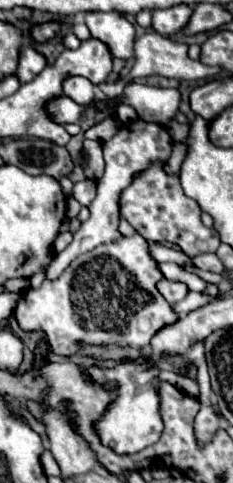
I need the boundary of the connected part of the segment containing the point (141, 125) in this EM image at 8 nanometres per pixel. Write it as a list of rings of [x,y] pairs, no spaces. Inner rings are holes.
[[[134,120],[130,124],[124,124],[108,142],[102,144],[104,150],[104,174],[102,178],[96,180],[96,198],[90,202],[90,218],[86,222],[82,222],[82,226],[78,228],[78,232],[74,232],[72,242],[66,246],[64,252],[56,254],[54,262],[48,268],[46,278],[58,278],[58,274],[62,274],[62,270],[80,254],[94,250],[100,244],[112,244],[116,240],[122,238],[122,234],[118,232],[118,222],[120,222],[120,196],[124,192],[126,186],[130,186],[132,178],[136,172],[142,172],[146,166],[150,166],[150,162],[162,160],[166,162],[170,158],[172,152],[172,138],[166,130],[166,126],[160,124],[150,124],[144,120]]]

